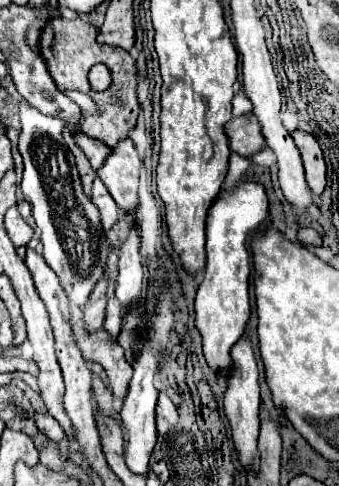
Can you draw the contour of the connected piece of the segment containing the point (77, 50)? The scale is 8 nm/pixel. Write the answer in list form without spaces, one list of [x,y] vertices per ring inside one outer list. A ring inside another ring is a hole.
[[[55,17],[55,19],[47,21],[47,25],[41,33],[39,49],[41,49],[41,57],[45,59],[45,63],[49,67],[53,81],[57,83],[57,87],[61,91],[65,91],[65,89],[81,91],[81,93],[87,93],[93,99],[93,103],[97,107],[97,115],[83,119],[85,135],[99,139],[109,147],[115,147],[117,141],[127,137],[129,129],[135,127],[135,121],[137,121],[137,115],[139,115],[137,65],[135,65],[135,59],[125,49],[115,49],[113,45],[99,45],[95,41],[95,37],[97,37],[97,29],[91,27],[89,23],[81,21],[81,19],[63,21],[63,19]],[[95,63],[107,65],[109,71],[111,71],[111,79],[113,79],[113,85],[107,91],[101,91],[101,93],[95,93],[89,87],[89,81],[87,81],[87,71]]]

